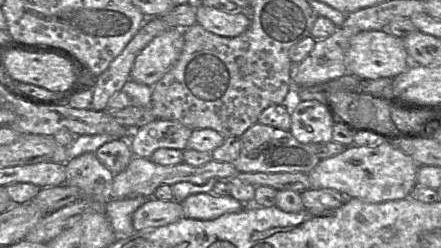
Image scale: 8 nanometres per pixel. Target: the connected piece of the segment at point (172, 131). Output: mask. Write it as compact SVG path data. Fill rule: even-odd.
M155 119L135 129L129 139L134 156L150 158L159 148L184 151L192 130L178 121Z

